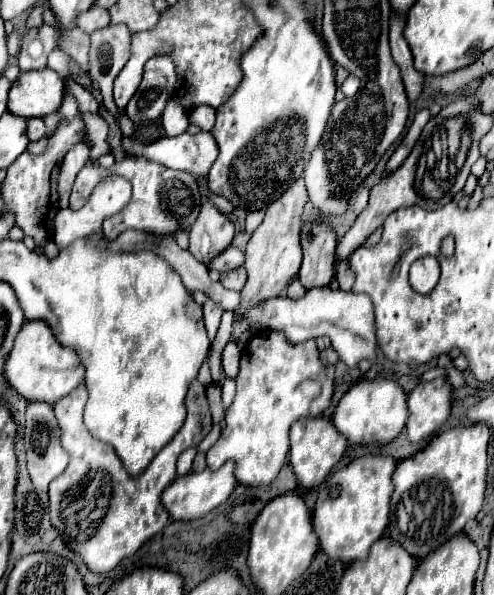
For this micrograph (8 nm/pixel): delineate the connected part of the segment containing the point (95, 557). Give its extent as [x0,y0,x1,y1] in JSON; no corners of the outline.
[49,382,205,574]

